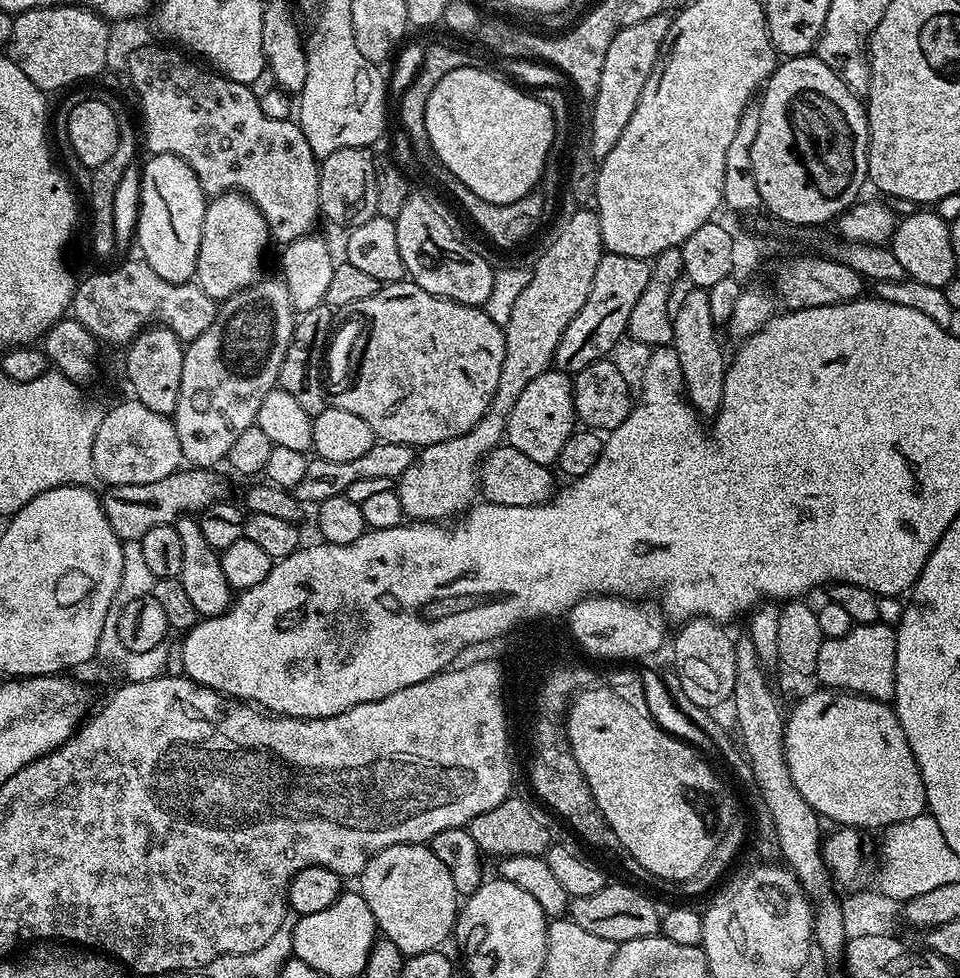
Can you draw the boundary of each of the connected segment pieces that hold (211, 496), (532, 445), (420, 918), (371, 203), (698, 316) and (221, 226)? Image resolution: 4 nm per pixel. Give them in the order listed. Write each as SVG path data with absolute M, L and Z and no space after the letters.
M177 470L158 482L149 484L118 484L111 489L112 496L104 496L104 513L121 541L141 540L154 526L175 525L185 514L196 514L211 504L223 501L224 484L212 470Z
M549 370L531 380L526 390L518 394L512 411L508 413L506 440L534 462L548 466L559 457L562 446L572 435L576 423L572 380L565 373Z
M427 843L395 844L378 850L360 871L358 883L360 896L370 906L383 939L394 942L405 957L437 951L440 943L453 935L458 915L454 878Z
M344 147L323 157L320 162L319 174L319 202L321 215L336 226L344 227L344 230L357 228L372 216L376 215L377 208L377 178L376 158L371 149Z
M689 287L684 301L677 306L672 319L673 336L670 347L678 354L678 362L684 379L684 394L687 403L701 417L715 417L720 410L724 397L724 374L726 371L726 356L720 349L720 340L716 337L718 325L710 314L710 298L702 288Z
M223 192L220 196L213 196L207 201L202 222L202 242L198 246L196 259L195 283L210 297L210 299L223 302L229 296L255 284L260 272L260 259L264 256L264 247L270 244L268 223L263 214L252 205L251 200L238 192Z

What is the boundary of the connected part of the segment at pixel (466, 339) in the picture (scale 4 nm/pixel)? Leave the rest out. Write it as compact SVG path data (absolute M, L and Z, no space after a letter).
M405 278L396 284L385 284L377 291L379 296L390 296L390 328L392 328L392 394L372 394L370 402L342 402L342 410L350 414L358 414L362 422L370 426L373 437L385 444L411 444L413 446L427 446L441 444L444 440L453 440L470 431L478 421L489 411L492 395L500 381L500 363L504 360L504 332L501 325L496 324L486 313L483 307L455 304L441 296L430 294L422 290L422 286L413 284L411 279Z

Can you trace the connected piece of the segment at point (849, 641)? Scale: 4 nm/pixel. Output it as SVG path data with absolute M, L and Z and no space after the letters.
M884 622L861 624L853 627L842 638L825 639L818 650L814 673L828 690L851 692L857 696L870 696L885 702L893 699L896 690L896 634Z

